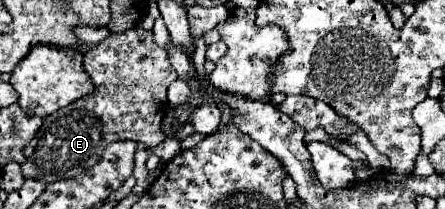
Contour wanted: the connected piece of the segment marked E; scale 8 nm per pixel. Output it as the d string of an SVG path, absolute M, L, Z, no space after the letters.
M138 27L124 33L112 33L84 53L84 69L94 81L94 93L44 119L38 135L24 149L24 177L42 179L44 183L70 179L84 171L82 165L92 167L98 163L104 145L132 139L156 147L166 139L160 131L162 113L166 115L166 89L178 79L178 73L170 67L166 51L154 43L152 31Z

